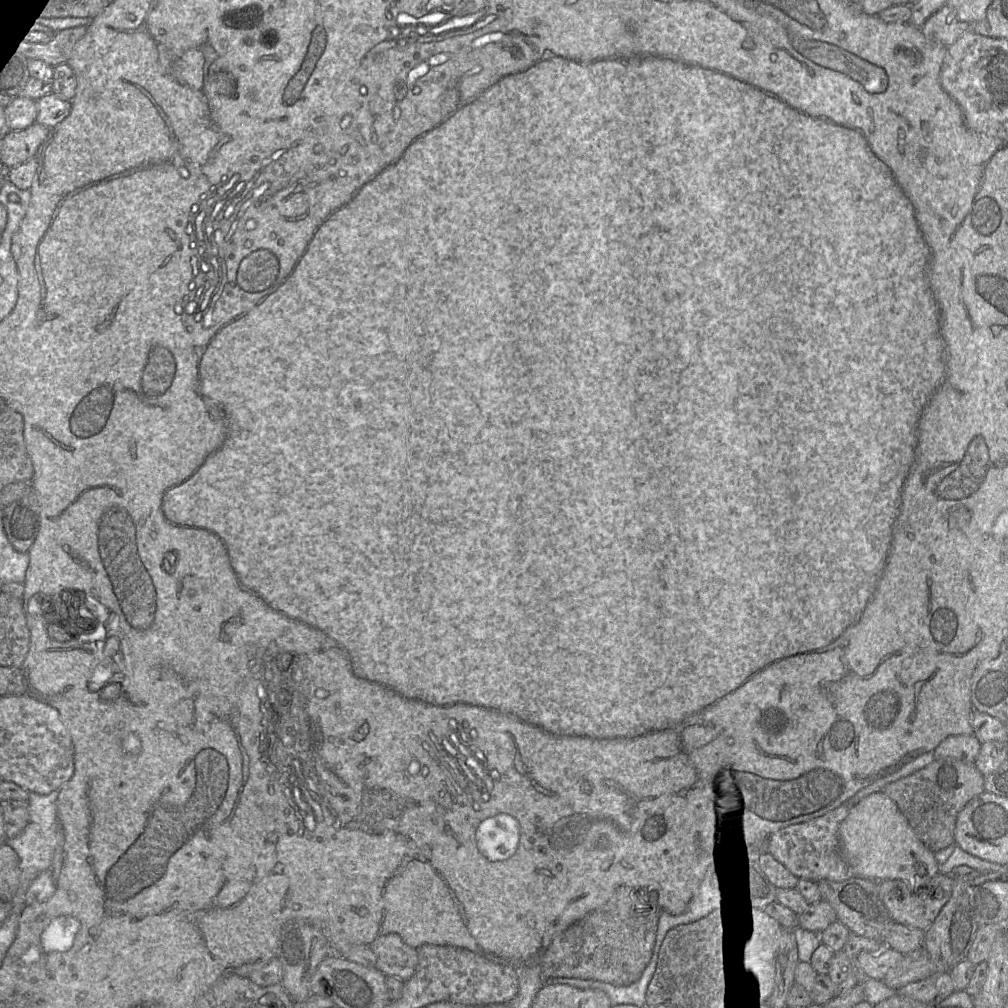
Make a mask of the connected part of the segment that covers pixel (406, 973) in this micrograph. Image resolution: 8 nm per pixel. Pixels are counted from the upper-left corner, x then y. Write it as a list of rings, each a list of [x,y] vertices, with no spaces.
[[[398,934],[379,936],[368,946],[376,957],[375,967],[385,976],[394,976],[404,982],[414,974],[418,964],[417,950],[407,945]]]

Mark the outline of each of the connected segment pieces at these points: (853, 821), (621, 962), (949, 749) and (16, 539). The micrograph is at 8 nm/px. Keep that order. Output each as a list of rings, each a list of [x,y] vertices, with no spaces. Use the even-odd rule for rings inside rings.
[[[883,792],[868,795],[851,808],[839,826],[838,840],[841,856],[855,876],[922,885],[940,873],[934,852],[918,838],[895,802]]]
[[[622,887],[605,905],[556,935],[540,957],[544,978],[579,978],[617,986],[627,986],[639,980],[653,956],[661,911],[640,916],[638,905],[639,896],[634,894],[634,889]]]
[[[972,734],[955,735],[943,740],[933,751],[934,758],[956,759],[974,763],[981,749],[981,742]]]
[[[33,489],[3,508],[3,526],[13,548],[27,553],[37,538],[40,526],[39,502]]]

